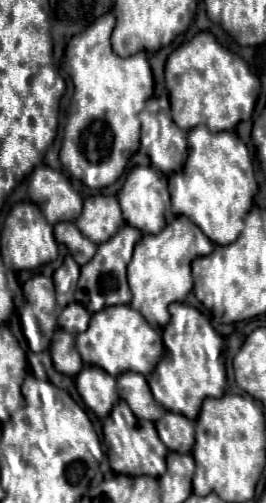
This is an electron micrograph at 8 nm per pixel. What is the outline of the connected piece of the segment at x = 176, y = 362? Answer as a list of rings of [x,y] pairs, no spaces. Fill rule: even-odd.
[[[188,304],[170,306],[170,322],[164,328],[164,346],[166,356],[158,362],[156,370],[148,376],[148,386],[158,404],[166,410],[182,414],[190,420],[198,418],[198,410],[204,398],[220,398],[225,393],[226,372],[220,360],[220,348],[202,348],[206,346],[200,324],[206,320],[200,311]]]

